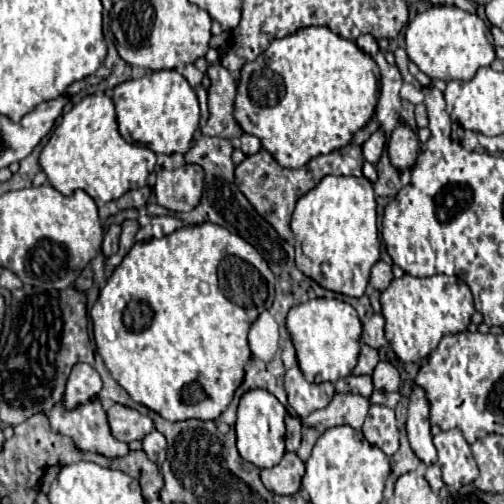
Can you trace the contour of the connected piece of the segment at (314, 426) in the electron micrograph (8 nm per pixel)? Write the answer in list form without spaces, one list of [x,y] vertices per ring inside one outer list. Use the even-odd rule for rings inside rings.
[[[334,394],[332,402],[326,408],[316,410],[302,420],[302,444],[296,454],[306,462],[316,440],[322,436],[324,430],[332,426],[348,424],[352,428],[362,428],[368,408],[370,400],[360,394]]]

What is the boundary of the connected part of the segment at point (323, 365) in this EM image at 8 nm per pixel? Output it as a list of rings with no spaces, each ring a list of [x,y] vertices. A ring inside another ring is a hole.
[[[314,298],[306,304],[290,308],[286,316],[286,328],[298,356],[298,366],[308,382],[336,382],[352,374],[360,352],[362,326],[356,310],[350,304],[336,298]]]

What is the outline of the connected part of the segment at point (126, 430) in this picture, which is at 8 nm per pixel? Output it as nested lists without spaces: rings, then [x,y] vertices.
[[[112,404],[108,408],[108,424],[114,438],[120,442],[142,440],[154,430],[154,422],[148,416],[122,404]]]

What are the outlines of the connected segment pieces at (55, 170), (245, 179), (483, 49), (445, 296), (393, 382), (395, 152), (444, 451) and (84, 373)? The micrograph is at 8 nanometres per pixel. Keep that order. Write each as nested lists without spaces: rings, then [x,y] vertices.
[[[100,92],[84,96],[62,116],[62,122],[54,128],[48,144],[40,152],[40,166],[52,188],[64,196],[80,188],[96,202],[110,202],[128,190],[146,186],[146,180],[156,166],[156,154],[148,146],[128,144],[118,134],[114,104]]]
[[[348,144],[340,150],[334,150],[332,154],[318,156],[298,170],[282,168],[272,158],[272,154],[268,154],[266,150],[260,150],[252,156],[246,156],[246,160],[236,166],[236,186],[252,202],[256,212],[274,226],[274,230],[280,234],[280,238],[284,238],[286,242],[292,242],[294,234],[290,230],[290,218],[292,218],[292,212],[294,212],[298,198],[302,198],[308,190],[312,190],[328,174],[362,176],[362,164],[364,164],[362,150],[360,150],[360,146],[354,146],[354,144]]]
[[[432,6],[432,8],[420,12],[420,14],[408,24],[404,36],[406,36],[406,52],[408,52],[410,60],[412,60],[424,74],[428,74],[432,80],[436,80],[436,78],[440,78],[440,80],[444,80],[444,82],[448,82],[448,80],[470,80],[470,78],[476,74],[476,70],[478,70],[480,66],[490,66],[492,60],[496,58],[488,24],[486,24],[478,14],[460,10],[460,8],[456,8],[456,6]]]
[[[404,274],[402,278],[392,280],[392,284],[382,292],[380,302],[382,314],[386,318],[386,338],[402,362],[424,360],[436,350],[438,342],[446,334],[464,332],[474,314],[474,300],[468,284],[460,282],[456,276],[446,274],[428,278]]]
[[[380,362],[372,374],[376,392],[396,392],[400,388],[400,374],[390,362]]]
[[[398,124],[388,142],[388,156],[392,166],[396,166],[398,170],[412,168],[418,154],[420,154],[420,144],[416,132],[406,124]]]
[[[452,428],[434,436],[434,446],[438,450],[438,464],[442,468],[442,480],[446,486],[460,490],[466,484],[472,484],[478,478],[478,466],[472,456],[470,444]]]
[[[76,364],[66,382],[64,408],[72,410],[80,404],[90,402],[94,396],[98,396],[100,388],[102,388],[102,380],[98,372],[90,364]]]

